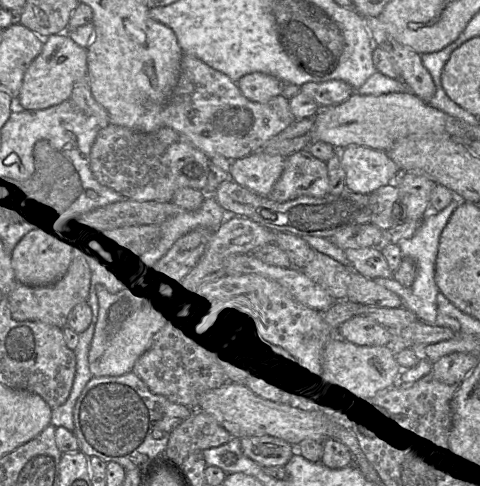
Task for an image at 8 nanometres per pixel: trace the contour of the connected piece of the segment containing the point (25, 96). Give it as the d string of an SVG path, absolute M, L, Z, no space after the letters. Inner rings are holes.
M67 32L44 39L41 53L27 68L16 105L23 110L43 110L69 100L74 85L87 78L87 49L77 45Z

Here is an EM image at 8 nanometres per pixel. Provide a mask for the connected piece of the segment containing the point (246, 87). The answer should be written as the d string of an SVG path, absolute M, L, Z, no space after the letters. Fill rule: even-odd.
M261 72L246 74L236 84L245 98L258 103L281 95L284 86L284 82L276 77Z

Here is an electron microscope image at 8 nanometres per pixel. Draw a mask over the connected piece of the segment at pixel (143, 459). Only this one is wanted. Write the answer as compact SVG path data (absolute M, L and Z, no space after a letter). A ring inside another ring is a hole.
M132 371L119 376L92 377L74 406L73 433L78 439L80 451L88 457L97 456L107 463L117 462L126 470L141 469L152 458L165 452L172 431L192 413L189 407L151 392L145 382ZM155 431L162 432L162 436L155 437Z

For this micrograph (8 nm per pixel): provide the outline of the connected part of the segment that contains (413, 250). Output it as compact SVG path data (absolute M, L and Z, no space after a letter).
M455 196L454 200L443 210L439 212L429 212L423 217L417 231L411 238L401 239L397 243L400 248L402 258L411 258L416 264L416 274L411 286L405 287L393 279L393 277L378 277L373 279L377 284L397 294L402 301L401 307L412 311L417 316L418 320L426 324L435 324L438 313L436 297L439 293L439 289L435 283L435 261L438 253L440 235L447 225L450 217L460 206L460 203L461 200Z

